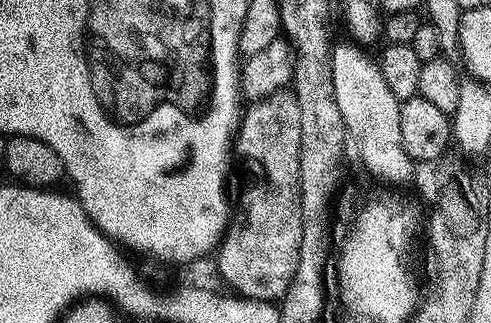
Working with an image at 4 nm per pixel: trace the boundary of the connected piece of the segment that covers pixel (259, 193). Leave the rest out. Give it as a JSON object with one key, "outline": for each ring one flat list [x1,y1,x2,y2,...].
{"outline":[[278,91,244,110,241,127,235,138,235,153,242,157,241,194,235,197,235,212,229,228,216,250,217,269,238,298,247,301,280,302,291,287,299,264,299,249,303,236,303,216,300,211,301,128,299,103,289,91]]}

